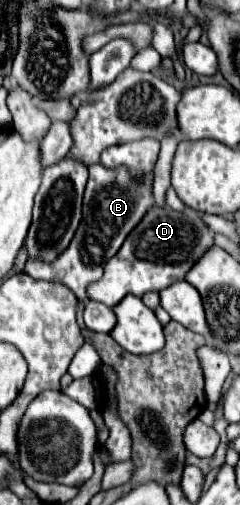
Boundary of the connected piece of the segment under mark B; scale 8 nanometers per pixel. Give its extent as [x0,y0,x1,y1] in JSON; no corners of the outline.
[25,164,153,302]

